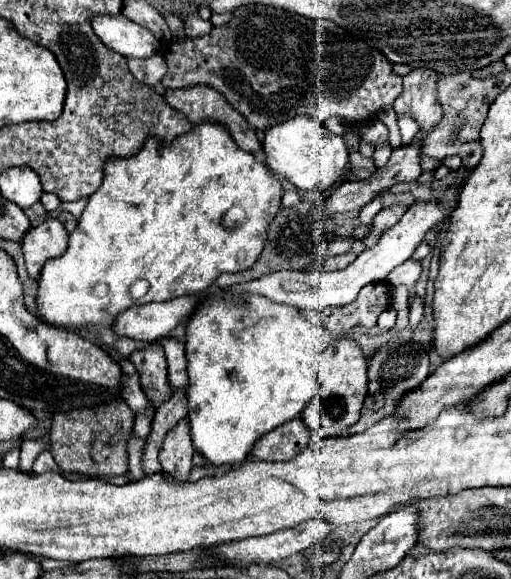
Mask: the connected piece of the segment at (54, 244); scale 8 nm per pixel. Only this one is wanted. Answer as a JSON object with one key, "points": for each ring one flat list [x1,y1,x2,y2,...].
{"points":[[46,220,40,226,26,232,22,240,24,260,30,278,38,278,46,260,60,256,66,250,68,232,60,220]]}

